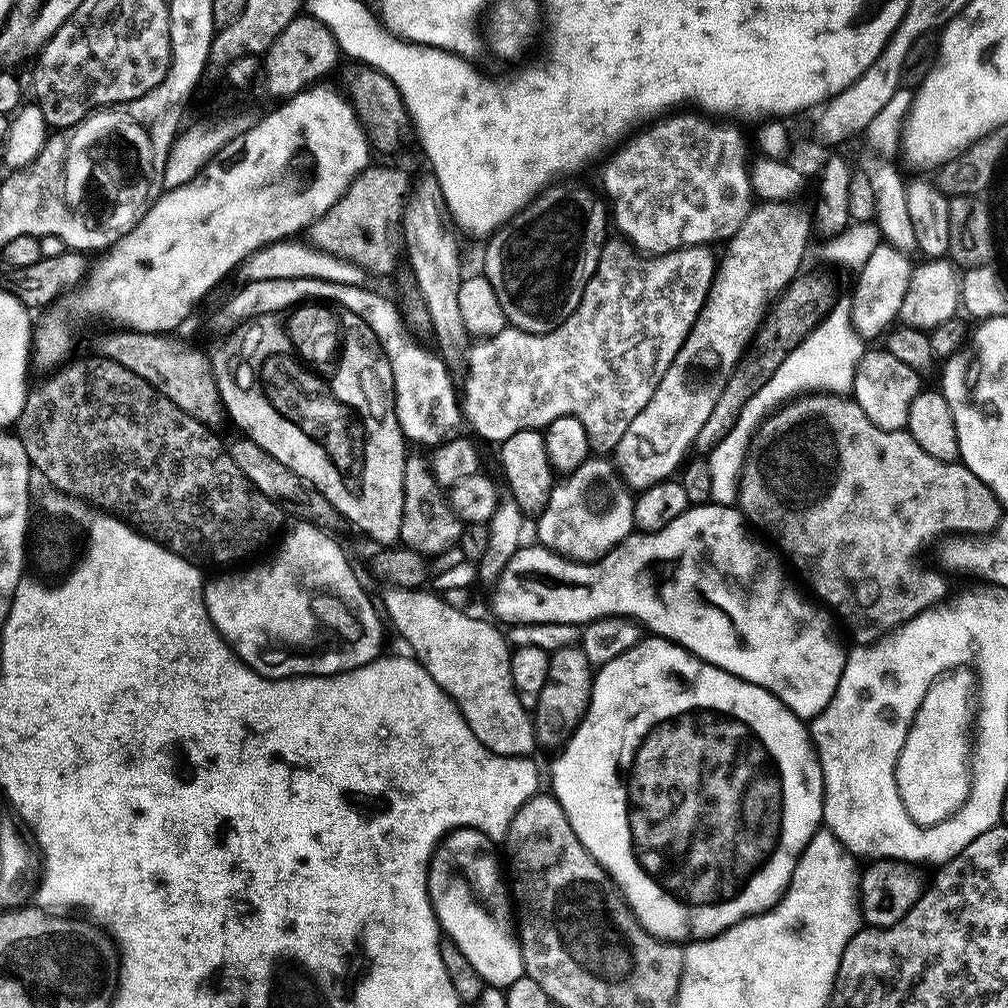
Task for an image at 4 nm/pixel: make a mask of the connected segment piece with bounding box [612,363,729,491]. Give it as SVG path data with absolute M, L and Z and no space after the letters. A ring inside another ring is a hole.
M671 364L653 398L650 398L642 413L630 422L612 453L617 471L623 477L638 476L639 491L659 484L679 469L680 460L688 448L690 450L693 447L698 431L706 424L716 394L722 392L729 377L720 376L720 380L708 380L708 376L704 376L704 368L696 368L700 376L696 376L696 381L692 383L692 376L688 376L684 368L688 368L688 364Z

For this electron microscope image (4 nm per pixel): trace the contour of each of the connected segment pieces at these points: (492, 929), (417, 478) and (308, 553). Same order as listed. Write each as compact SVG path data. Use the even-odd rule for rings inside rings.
M458 828L448 833L432 854L428 864L428 898L432 901L432 909L436 915L436 923L440 925L441 933L447 939L453 940L470 958L470 966L478 970L485 985L507 989L518 978L525 975L524 959L520 953L520 941L514 931L514 908L510 903L510 892L500 881L502 864L496 861L496 852L493 841L475 828Z
M409 455L404 461L404 513L400 531L403 547L413 548L425 558L433 558L447 548L457 547L461 527L461 521L452 514L447 495L430 475L425 461L423 464L418 457Z
M297 522L288 533L286 532L283 533L283 536L285 535L284 541L282 541L283 536L279 541L279 544L281 543L280 549L265 564L249 563L247 566L240 566L235 570L221 571L224 572L221 576L216 576L209 584L207 581L203 585L202 606L210 614L214 626L244 663L256 669L259 676L267 676L270 680L286 680L294 676L336 676L340 672L349 672L355 668L371 664L381 655L380 643L384 640L384 628L380 625L380 616L376 613L371 598L364 593L364 588L360 585L360 580L356 577L356 572L352 569L347 554L340 549L333 535L330 535L325 529L315 528L313 524Z

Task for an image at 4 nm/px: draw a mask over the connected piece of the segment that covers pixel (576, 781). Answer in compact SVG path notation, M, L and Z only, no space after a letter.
M644 638L640 643L633 646L630 650L626 650L626 654L622 654L618 658L614 658L610 662L599 665L598 671L595 673L592 681L592 697L588 699L588 709L584 711L584 716L577 724L575 732L568 737L566 743L559 749L556 761L552 764L552 788L556 800L562 806L562 810L566 814L566 818L570 822L570 826L574 830L574 834L578 834L578 838L582 842L582 846L586 846L586 850L590 853L604 869L612 877L613 884L620 890L621 896L628 904L628 909L636 916L636 920L642 927L652 936L657 936L665 942L695 942L697 940L708 940L712 936L717 936L720 932L725 932L727 928L732 928L740 920L747 920L749 916L759 916L762 912L767 912L780 901L780 897L784 895L788 889L788 884L792 880L792 875L796 869L796 864L800 861L800 856L806 850L806 846L810 842L810 838L814 835L817 828L821 827L824 818L824 775L820 769L820 757L817 756L815 747L810 739L809 729L806 727L805 721L794 715L787 706L780 701L777 696L773 696L771 692L767 692L764 688L759 688L757 684L752 684L748 680L739 680L734 674L730 674L726 670L722 670L713 664L707 664L699 656L694 656L687 652L686 649L674 644L670 640L663 638Z

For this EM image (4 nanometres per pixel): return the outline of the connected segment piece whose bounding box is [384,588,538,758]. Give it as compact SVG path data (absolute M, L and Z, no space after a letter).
M393 588L385 591L384 604L388 607L388 616L396 627L396 632L408 643L413 657L423 664L424 669L434 678L434 682L448 695L449 701L455 704L464 720L482 746L489 748L497 756L519 756L528 758L538 748L536 729L529 709L522 706L514 690L510 674L512 652L503 631L495 628L495 623L487 624L476 616L467 616L457 605L441 598L432 590L415 588Z

